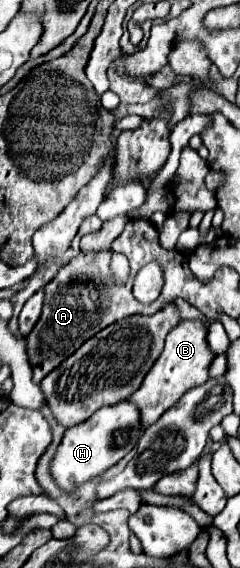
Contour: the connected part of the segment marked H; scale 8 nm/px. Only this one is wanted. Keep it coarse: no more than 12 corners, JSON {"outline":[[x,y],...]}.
{"outline":[[123,400],[65,430],[49,466],[71,492],[137,444],[139,410]]}

